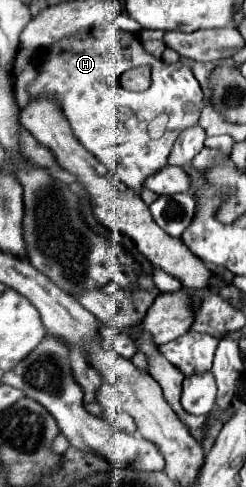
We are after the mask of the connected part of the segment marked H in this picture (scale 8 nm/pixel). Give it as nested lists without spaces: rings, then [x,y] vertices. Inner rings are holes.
[[[113,25],[83,29],[57,45],[41,49],[35,57],[35,69],[37,77],[27,85],[29,97],[55,97],[77,141],[131,189],[141,189],[145,177],[167,165],[179,133],[197,125],[205,105],[205,95],[189,65],[155,59],[145,51],[135,33],[115,29]],[[143,63],[153,69],[151,87],[143,93],[125,91],[117,83],[119,77]]]

